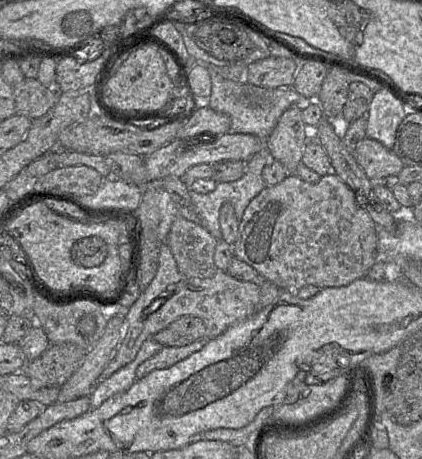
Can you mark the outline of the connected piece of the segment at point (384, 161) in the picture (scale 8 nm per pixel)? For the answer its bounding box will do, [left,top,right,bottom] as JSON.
[353,138,404,182]

